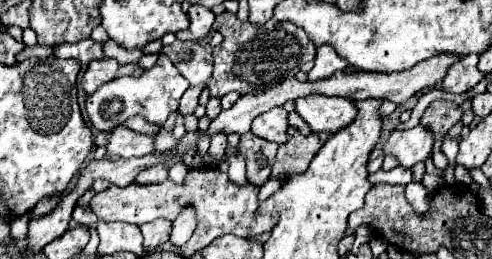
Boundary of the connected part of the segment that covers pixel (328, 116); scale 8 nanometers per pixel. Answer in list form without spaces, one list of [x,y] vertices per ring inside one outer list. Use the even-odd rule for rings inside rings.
[[[308,95],[296,99],[296,113],[314,129],[336,133],[348,127],[358,115],[356,103],[346,97],[326,97],[326,95]]]

